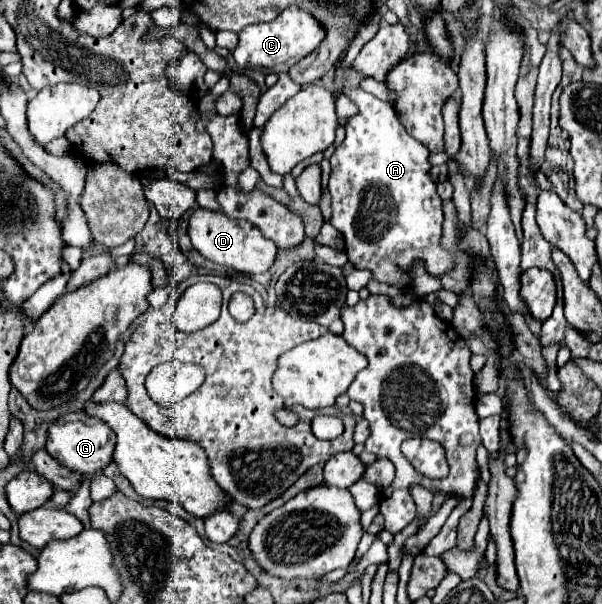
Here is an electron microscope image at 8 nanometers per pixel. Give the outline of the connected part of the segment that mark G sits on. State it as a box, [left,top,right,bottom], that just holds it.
[46,411,116,475]

